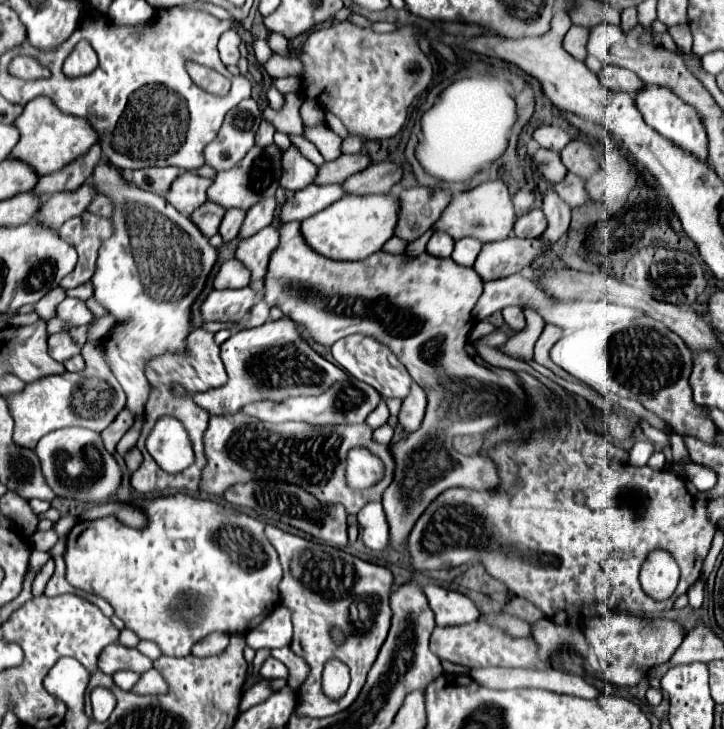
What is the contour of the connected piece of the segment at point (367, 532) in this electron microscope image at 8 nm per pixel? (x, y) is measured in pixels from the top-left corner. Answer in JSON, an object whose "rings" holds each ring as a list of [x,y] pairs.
{"rings":[[[382,503],[364,505],[358,515],[358,525],[362,527],[362,541],[374,551],[382,551],[388,545],[388,523],[382,511]]]}

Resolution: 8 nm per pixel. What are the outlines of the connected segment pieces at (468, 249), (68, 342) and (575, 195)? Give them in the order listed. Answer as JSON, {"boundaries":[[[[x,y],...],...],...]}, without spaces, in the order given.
{"boundaries":[[[[464,237],[464,239],[456,241],[454,251],[452,251],[452,259],[454,259],[458,265],[472,267],[474,261],[476,261],[476,257],[478,257],[478,253],[480,253],[480,249],[482,249],[482,245],[480,245],[478,239],[468,239],[468,237]]],[[[56,333],[56,335],[48,337],[48,353],[52,357],[56,357],[56,361],[60,361],[60,363],[78,355],[80,349],[82,347],[78,343],[74,343],[68,333]]],[[[566,175],[564,181],[556,185],[556,195],[570,207],[580,207],[588,201],[588,195],[584,195],[584,181],[576,179],[576,175]]]]}

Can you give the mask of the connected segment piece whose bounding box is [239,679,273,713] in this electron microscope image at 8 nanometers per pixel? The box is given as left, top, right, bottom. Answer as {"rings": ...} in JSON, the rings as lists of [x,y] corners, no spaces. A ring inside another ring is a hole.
{"rings":[[[261,679],[260,681],[254,683],[252,687],[247,689],[243,695],[239,705],[239,711],[244,712],[250,707],[262,703],[273,693],[270,689],[270,683],[268,680]]]}

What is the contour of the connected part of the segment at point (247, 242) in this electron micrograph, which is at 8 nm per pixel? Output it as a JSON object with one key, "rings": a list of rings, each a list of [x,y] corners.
{"rings":[[[268,225],[266,229],[258,231],[258,235],[240,241],[234,257],[250,271],[250,281],[264,277],[270,253],[276,249],[278,239],[278,229]]]}

